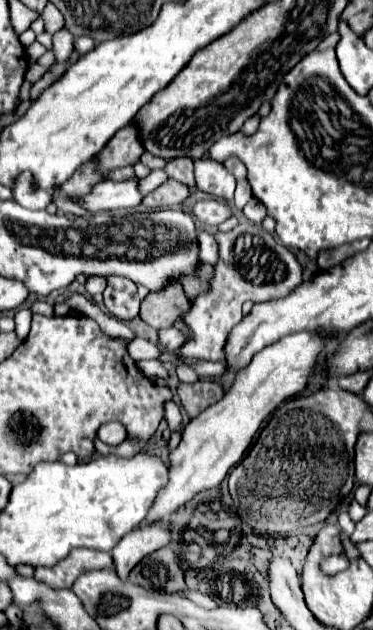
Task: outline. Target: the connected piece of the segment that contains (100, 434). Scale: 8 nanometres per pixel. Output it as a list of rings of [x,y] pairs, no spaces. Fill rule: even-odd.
[[[103,424],[99,430],[97,430],[97,438],[101,440],[101,442],[105,442],[105,444],[109,444],[109,446],[117,446],[117,444],[121,444],[123,440],[125,440],[125,430],[123,430],[123,426],[119,426],[119,424]]]

